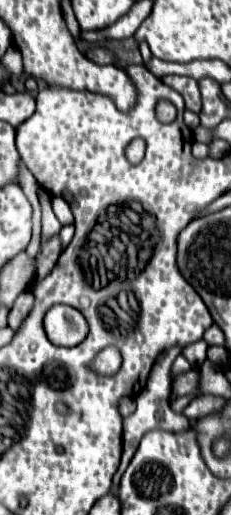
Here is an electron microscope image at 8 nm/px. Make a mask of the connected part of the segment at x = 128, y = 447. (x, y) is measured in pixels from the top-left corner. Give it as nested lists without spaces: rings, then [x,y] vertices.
[[[169,348],[165,350],[157,362],[153,364],[153,370],[149,374],[149,380],[147,380],[147,386],[145,390],[137,396],[137,410],[123,418],[123,452],[121,455],[121,460],[115,476],[113,476],[113,486],[119,486],[119,480],[125,472],[125,468],[129,466],[131,459],[133,458],[137,446],[139,446],[139,440],[143,438],[145,432],[153,430],[153,428],[161,428],[161,430],[171,430],[171,432],[181,432],[181,430],[187,430],[189,428],[189,420],[185,418],[185,414],[177,414],[171,410],[169,406],[169,394],[171,394],[171,376],[169,376],[169,370],[171,370],[171,364],[173,360],[181,354],[181,348]]]

